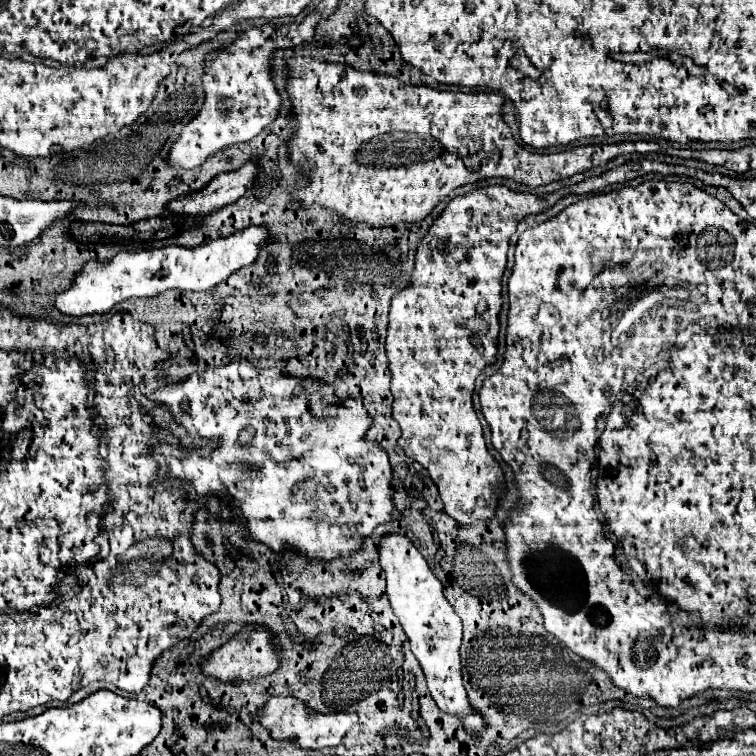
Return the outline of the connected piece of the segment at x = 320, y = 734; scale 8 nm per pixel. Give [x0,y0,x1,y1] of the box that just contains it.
[260,696,358,750]

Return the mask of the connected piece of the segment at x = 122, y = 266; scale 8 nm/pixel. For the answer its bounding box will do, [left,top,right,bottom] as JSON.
[52,226,268,316]

